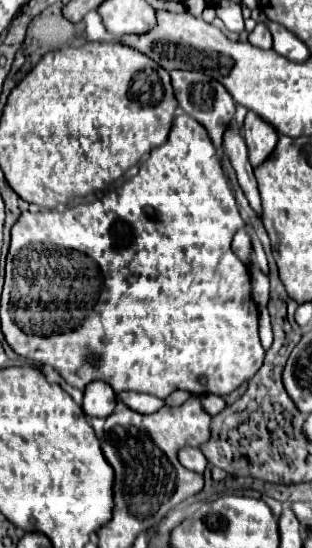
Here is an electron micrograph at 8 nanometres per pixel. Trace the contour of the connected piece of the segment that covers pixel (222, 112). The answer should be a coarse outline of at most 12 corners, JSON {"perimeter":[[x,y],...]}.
{"perimeter":[[173,70],[175,98],[215,148],[235,116],[231,94],[199,72]]}

